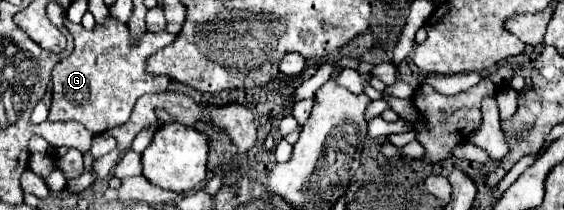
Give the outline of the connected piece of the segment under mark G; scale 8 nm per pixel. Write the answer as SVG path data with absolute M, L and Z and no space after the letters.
M108 18L104 24L96 24L96 30L88 32L82 24L64 22L66 28L74 36L74 52L58 62L52 70L52 106L50 106L50 122L66 122L76 120L88 132L100 134L112 128L118 128L128 122L136 100L144 94L160 94L166 92L170 78L156 76L146 70L146 62L152 54L170 46L176 40L176 34L170 32L146 32L142 38L142 46L130 46L128 26Z

